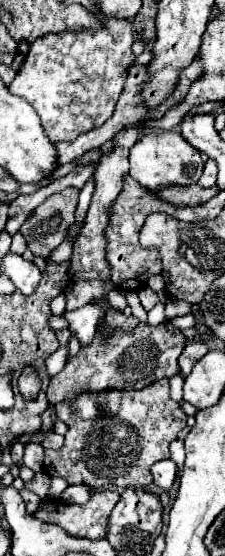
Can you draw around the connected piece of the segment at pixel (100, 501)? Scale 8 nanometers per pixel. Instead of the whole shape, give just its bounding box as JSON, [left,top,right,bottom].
[33,491,117,539]

